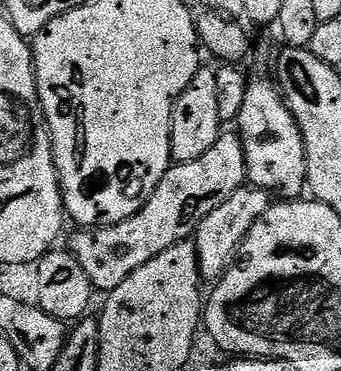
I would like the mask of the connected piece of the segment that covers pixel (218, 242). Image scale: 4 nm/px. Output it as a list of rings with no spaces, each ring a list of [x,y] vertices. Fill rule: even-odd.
[[[243,185],[239,191],[232,193],[224,205],[219,205],[200,221],[198,230],[192,236],[192,242],[198,254],[198,274],[206,281],[217,281],[230,268],[239,251],[242,242],[248,237],[252,225],[272,205],[272,196],[268,191],[261,191],[259,187]]]

